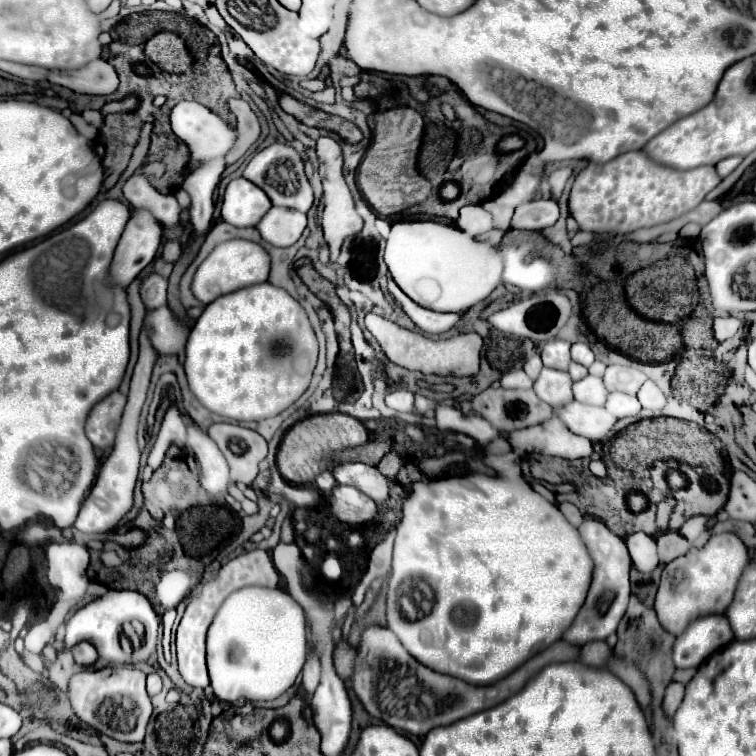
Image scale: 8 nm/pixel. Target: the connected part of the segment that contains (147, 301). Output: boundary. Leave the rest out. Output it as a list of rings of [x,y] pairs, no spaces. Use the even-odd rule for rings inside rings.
[[[149,274],[141,286],[141,298],[145,308],[161,308],[167,302],[167,280],[157,274]]]

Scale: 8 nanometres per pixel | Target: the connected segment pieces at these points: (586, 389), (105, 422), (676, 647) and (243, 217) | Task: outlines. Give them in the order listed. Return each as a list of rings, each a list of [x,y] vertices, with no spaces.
[[[585,376],[583,380],[573,382],[573,396],[577,402],[585,402],[591,406],[603,406],[607,398],[607,390],[601,378]]]
[[[111,392],[91,408],[85,420],[85,436],[91,440],[95,448],[105,450],[113,446],[125,402],[127,402],[127,396],[123,396],[121,392]]]
[[[723,614],[701,616],[685,628],[673,644],[675,668],[699,668],[713,652],[725,648],[733,640],[733,632]]]
[[[235,178],[227,184],[221,206],[221,219],[231,226],[247,228],[271,208],[271,200],[265,192],[245,178]]]

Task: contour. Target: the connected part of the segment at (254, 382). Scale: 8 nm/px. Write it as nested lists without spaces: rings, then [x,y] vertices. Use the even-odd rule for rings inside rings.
[[[263,282],[235,290],[207,304],[189,332],[183,366],[189,390],[209,412],[237,422],[259,422],[277,416],[307,390],[315,362],[317,338],[305,310],[285,290]]]

